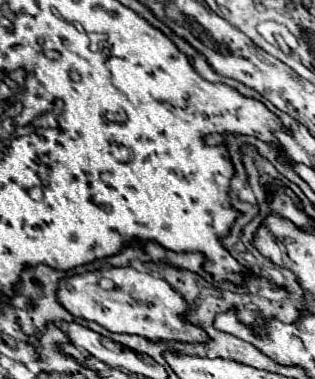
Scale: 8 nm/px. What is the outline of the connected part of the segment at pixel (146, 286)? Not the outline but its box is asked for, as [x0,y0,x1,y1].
[57,267,207,341]

